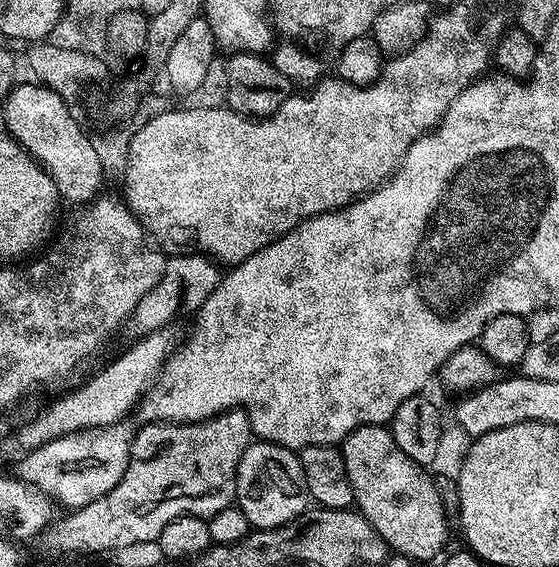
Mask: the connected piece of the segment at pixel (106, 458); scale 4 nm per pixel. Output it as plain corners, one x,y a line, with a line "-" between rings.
122,420
111,426
78,430
75,434
53,438
35,450
26,451
19,462
18,477
28,486
36,486
58,505
60,502
67,506
63,508
89,504
113,489
127,470
127,461
131,459
133,430
126,424

